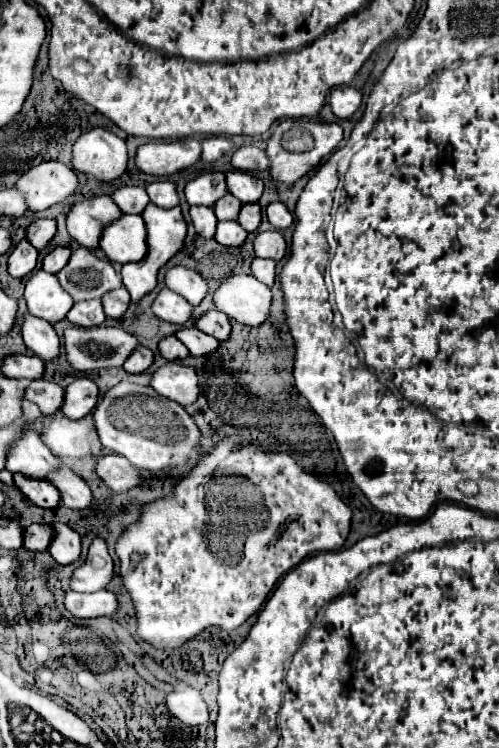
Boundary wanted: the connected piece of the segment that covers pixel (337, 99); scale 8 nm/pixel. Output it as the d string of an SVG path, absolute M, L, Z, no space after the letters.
M353 86L335 88L329 94L329 104L331 104L331 110L337 118L341 118L341 120L349 118L361 106L361 92Z

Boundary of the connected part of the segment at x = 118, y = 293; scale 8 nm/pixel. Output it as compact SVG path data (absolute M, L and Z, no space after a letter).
M117 288L109 294L105 294L101 302L103 302L105 314L109 318L123 318L123 314L127 312L127 308L131 304L131 298L129 298L129 292L125 288Z

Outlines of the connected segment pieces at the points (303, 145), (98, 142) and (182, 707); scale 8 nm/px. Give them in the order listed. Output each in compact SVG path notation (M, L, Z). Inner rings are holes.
M283 120L275 130L267 144L267 156L271 160L271 176L279 182L293 184L313 168L321 164L343 140L343 130L339 124L327 122L309 122L309 120Z
M93 128L73 144L73 168L111 182L127 170L127 144L105 128Z
M191 686L175 688L167 696L167 708L173 718L177 718L189 726L199 726L209 720L209 710L207 710L207 704L205 704L201 692Z

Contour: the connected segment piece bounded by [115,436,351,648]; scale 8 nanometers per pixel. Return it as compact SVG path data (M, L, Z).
M233 436L233 438L223 438L217 442L217 446L203 456L203 460L175 486L175 492L171 498L157 500L141 510L141 522L133 524L127 528L127 532L119 538L115 552L121 560L121 578L125 588L131 592L135 610L137 610L137 620L139 620L139 636L147 640L149 644L157 648L177 648L183 642L203 634L203 630L211 626L219 626L223 630L233 630L241 626L251 614L255 614L261 604L267 600L267 594L271 592L273 584L287 574L291 568L295 568L301 560L305 560L309 554L317 550L339 550L349 534L351 528L351 508L335 494L335 490L327 484L317 480L315 476L307 474L291 456L287 454L273 454L273 452L263 452L259 448L241 448L243 440Z

